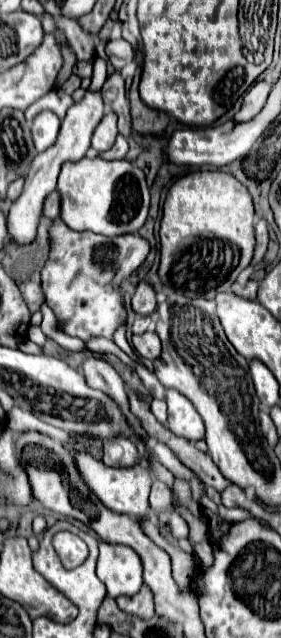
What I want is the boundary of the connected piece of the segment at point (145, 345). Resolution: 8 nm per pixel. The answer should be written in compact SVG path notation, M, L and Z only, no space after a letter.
M144 332L140 336L132 336L132 346L134 350L148 360L154 360L156 356L160 356L160 338L156 332Z

